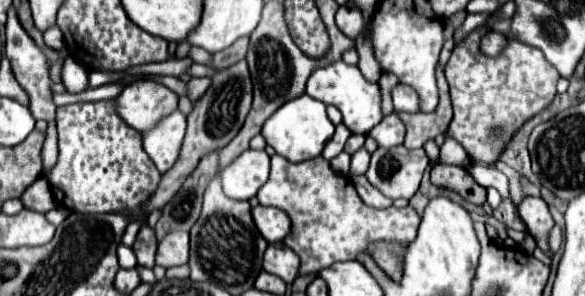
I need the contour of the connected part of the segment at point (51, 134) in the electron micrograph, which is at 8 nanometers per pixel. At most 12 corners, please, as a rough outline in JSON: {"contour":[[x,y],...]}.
{"contour":[[47,124],[43,147],[43,177],[57,159],[57,127]]}

